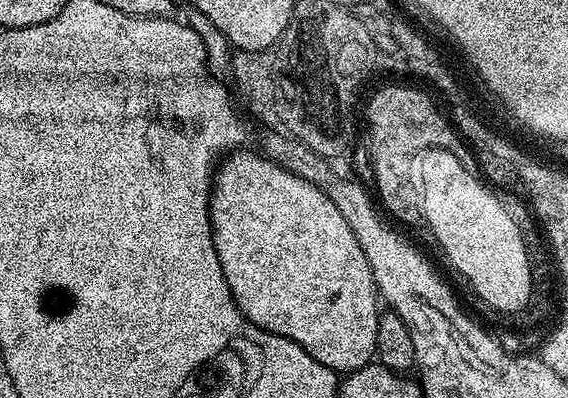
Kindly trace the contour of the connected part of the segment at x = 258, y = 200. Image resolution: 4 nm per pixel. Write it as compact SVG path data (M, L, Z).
M238 149L222 158L213 177L213 188L209 193L209 220L213 226L215 253L219 257L219 265L223 269L223 277L227 277L227 285L235 297L235 305L259 329L275 333L279 337L287 337L295 341L326 371L348 373L365 367L374 358L377 349L377 316L379 314L379 294L376 282L373 280L371 265L360 248L356 235L350 225L343 219L336 205L303 177L295 176L285 167L273 163L265 155L256 150Z

